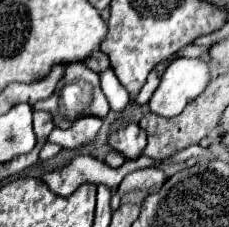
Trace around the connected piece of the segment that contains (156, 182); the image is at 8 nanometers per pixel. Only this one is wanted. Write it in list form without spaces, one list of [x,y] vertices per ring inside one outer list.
[[[143,168],[143,170],[135,170],[131,174],[127,174],[123,178],[123,182],[119,184],[119,194],[129,192],[129,190],[151,190],[155,186],[163,186],[165,182],[165,174],[159,168]]]

